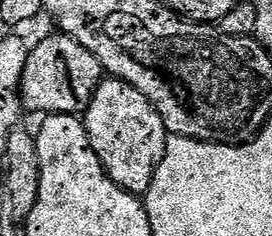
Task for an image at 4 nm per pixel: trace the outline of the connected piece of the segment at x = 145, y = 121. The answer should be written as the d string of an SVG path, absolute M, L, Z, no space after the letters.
M106 78L99 84L92 102L86 108L84 123L86 137L90 139L92 150L96 154L96 158L100 158L110 180L120 185L125 192L145 194L152 186L152 178L164 158L168 135L162 115L155 110L152 102L148 102L148 98L144 98L144 94L140 94L140 90L136 90L128 82Z

